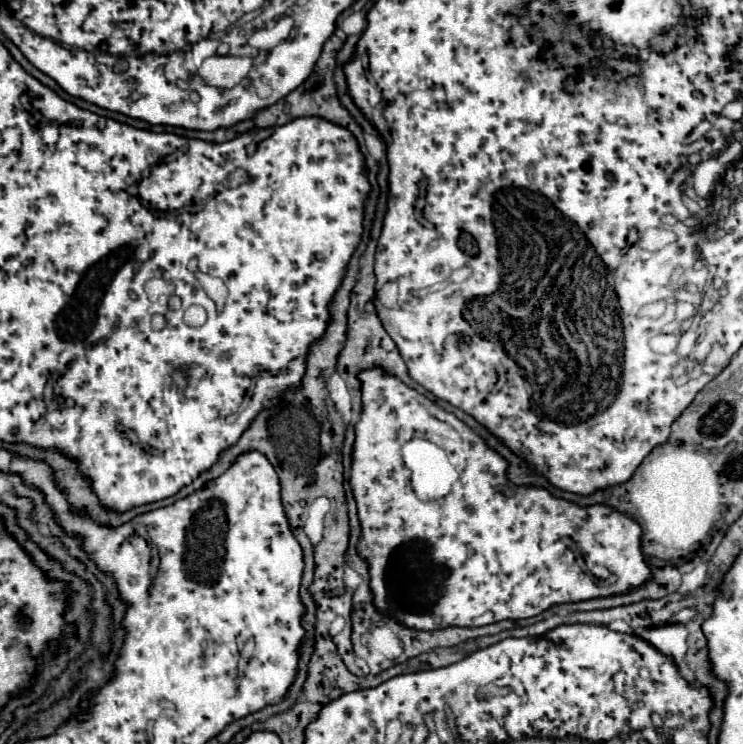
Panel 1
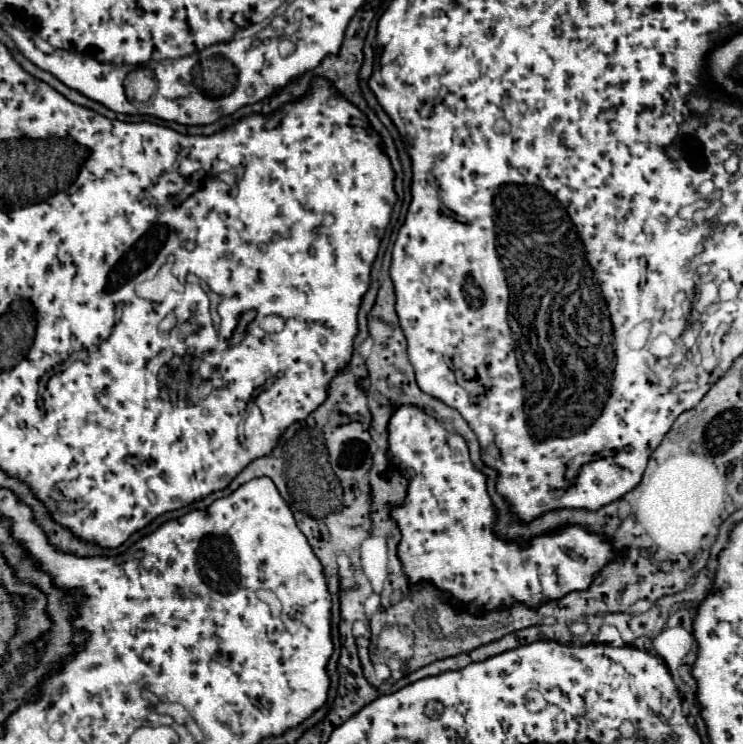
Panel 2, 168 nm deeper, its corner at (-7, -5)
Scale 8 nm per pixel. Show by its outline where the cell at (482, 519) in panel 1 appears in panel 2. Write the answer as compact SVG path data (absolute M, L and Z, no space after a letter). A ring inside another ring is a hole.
M399 405L399 407L393 411L393 415L391 415L389 423L387 423L387 443L389 443L389 451L387 451L387 455L389 455L387 471L401 471L401 473L407 473L407 495L405 495L403 503L391 507L391 513L389 513L391 519L395 519L399 531L401 531L401 541L399 541L399 545L397 545L397 557L399 557L399 561L401 561L401 565L403 565L403 573L405 573L409 585L417 585L417 583L423 583L423 581L425 581L425 583L431 583L437 591L449 593L449 595L451 595L451 597L449 597L449 603L451 603L453 607L457 607L457 609L465 609L465 611L471 613L471 615L479 615L481 611L493 611L493 609L499 609L499 607L513 607L513 603L521 603L521 605L527 605L527 607L531 607L531 609L533 609L533 607L541 607L543 603L553 601L553 599L561 599L561 597L565 597L565 595L571 593L571 591L585 591L585 589L589 589L591 583L593 583L593 579L595 579L595 575L601 573L601 569L603 569L605 565L609 565L611 561L615 561L617 557L621 557L621 551L615 549L613 541L609 541L603 533L593 533L593 531L589 531L589 529L583 527L583 525L563 525L563 527L555 529L555 531L549 533L549 535L531 537L531 539L527 541L527 545L519 545L517 541L499 539L497 533L493 531L493 525L495 525L495 521L497 521L497 509L495 509L495 505L493 505L493 501L491 501L491 497L489 497L489 493L487 493L487 475L481 473L479 469L475 469L473 461L469 459L467 441L465 441L459 433L443 429L443 427L439 425L437 419L433 419L431 415L427 415L427 413L425 413L421 407L417 407L417 405Z

